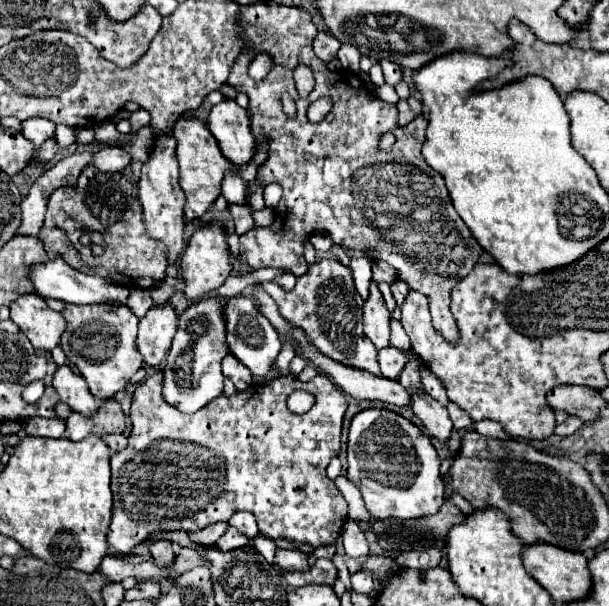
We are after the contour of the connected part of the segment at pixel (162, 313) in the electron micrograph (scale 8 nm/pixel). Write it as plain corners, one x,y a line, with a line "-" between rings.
168,304
148,310
148,314
138,324
138,336
136,336
136,348
142,354
146,366
156,368
164,362
172,338
176,334
178,316
174,314
174,308

